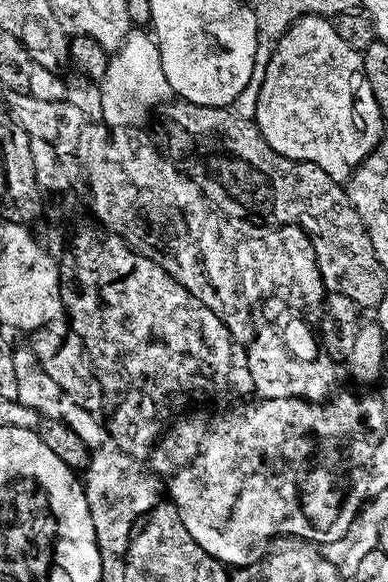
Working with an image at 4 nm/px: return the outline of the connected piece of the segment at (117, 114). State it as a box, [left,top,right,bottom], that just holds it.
[98,32,173,127]

